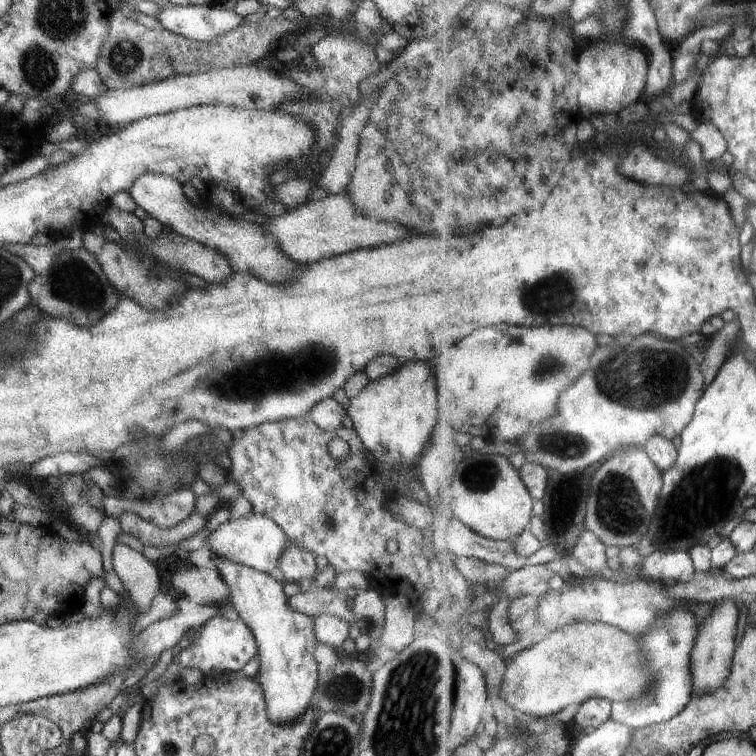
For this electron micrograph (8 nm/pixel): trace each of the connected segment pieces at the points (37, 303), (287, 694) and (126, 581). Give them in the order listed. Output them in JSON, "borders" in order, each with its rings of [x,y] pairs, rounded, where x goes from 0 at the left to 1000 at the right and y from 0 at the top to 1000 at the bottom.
{"borders":[[[[111,327],[74,339],[61,362],[46,364],[38,376],[37,386],[42,403],[54,414],[85,418],[87,423],[95,423],[98,429],[106,429],[106,431],[130,426],[135,415],[146,413],[156,402],[153,384],[143,376],[127,341],[119,333],[114,333]]],[[[280,735],[288,759],[304,780],[302,802],[331,831],[341,854],[337,873],[344,873],[337,892],[352,926],[352,947],[360,958],[386,958],[405,942],[414,939],[413,921],[421,910],[421,876],[415,862],[421,847],[415,839],[415,823],[403,812],[384,804],[374,774],[354,758],[341,755],[315,743]]],[[[156,714],[149,724],[148,746],[183,806],[184,816],[190,817],[198,810],[198,799],[212,775],[206,750],[187,730]]]]}

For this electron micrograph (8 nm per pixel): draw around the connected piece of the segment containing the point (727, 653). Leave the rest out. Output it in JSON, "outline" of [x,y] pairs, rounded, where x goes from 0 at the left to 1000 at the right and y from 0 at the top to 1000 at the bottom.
{"outline":[[[972,791],[948,798],[939,817],[929,825],[927,837],[915,865],[915,897],[918,897],[919,921],[929,921],[934,915],[947,915],[966,899],[975,861],[974,854],[976,854],[976,828],[979,828],[979,803]]]}

